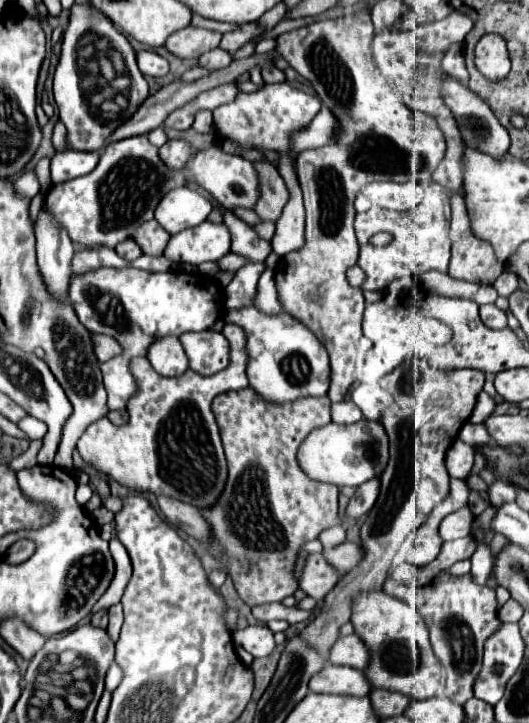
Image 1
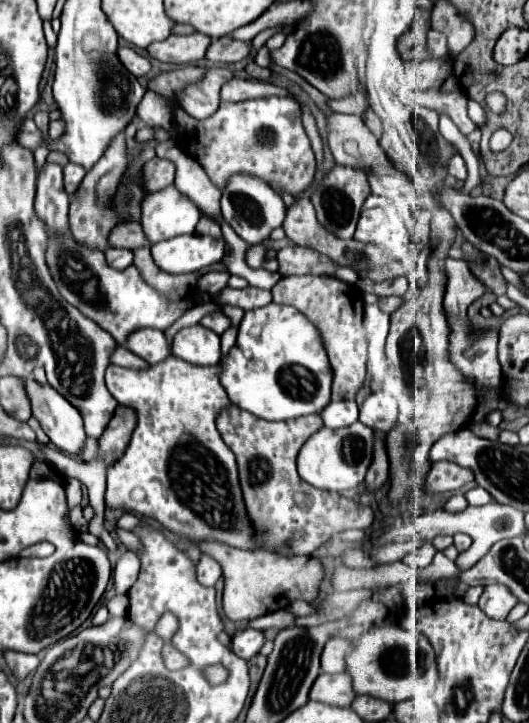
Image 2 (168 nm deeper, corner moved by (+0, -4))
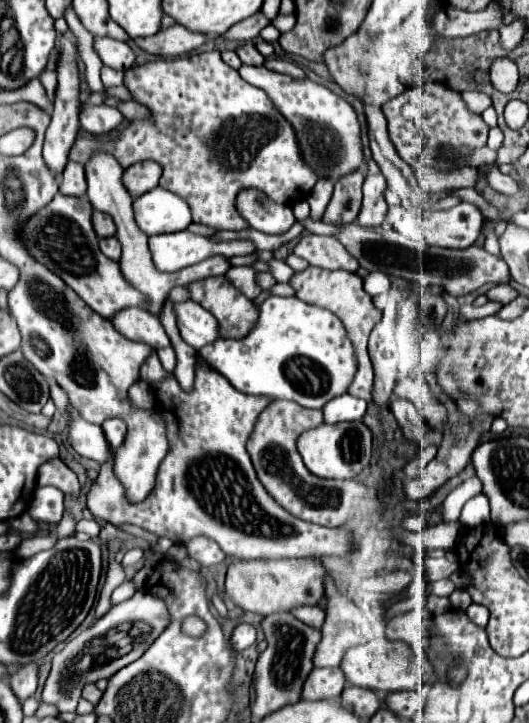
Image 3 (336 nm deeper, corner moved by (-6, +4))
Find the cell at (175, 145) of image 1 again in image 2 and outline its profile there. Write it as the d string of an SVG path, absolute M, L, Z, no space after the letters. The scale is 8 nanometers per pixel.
M151 159L143 165L141 169L141 187L145 189L145 193L153 193L153 191L161 191L169 185L173 185L175 179L175 165L167 159Z

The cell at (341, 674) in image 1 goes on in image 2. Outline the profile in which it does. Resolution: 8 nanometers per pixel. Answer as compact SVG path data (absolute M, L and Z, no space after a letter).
M321 673L313 683L313 689L309 691L311 701L329 703L337 707L349 707L353 697L355 693L351 687L351 677L347 673L337 673L337 675Z

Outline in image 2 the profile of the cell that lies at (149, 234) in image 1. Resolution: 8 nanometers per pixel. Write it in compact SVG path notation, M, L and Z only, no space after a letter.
M117 223L109 237L107 237L111 247L125 247L125 249L135 249L135 247L151 247L151 243L145 241L145 235L141 233L139 223Z

